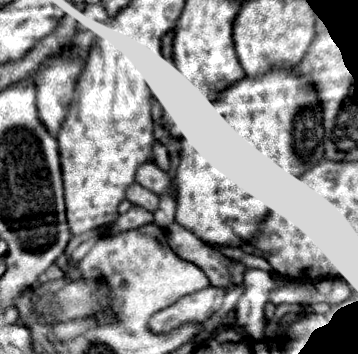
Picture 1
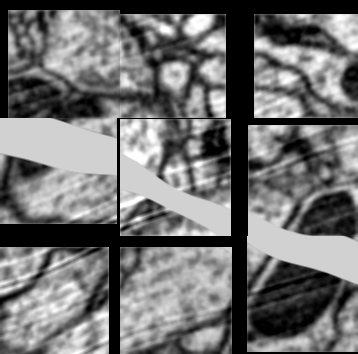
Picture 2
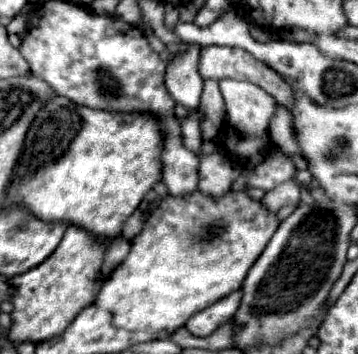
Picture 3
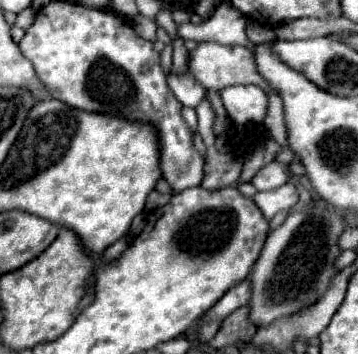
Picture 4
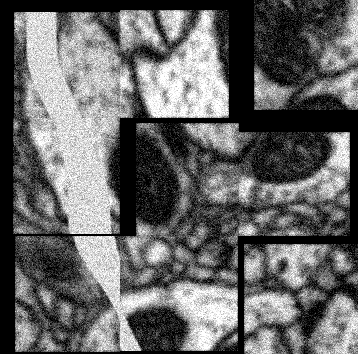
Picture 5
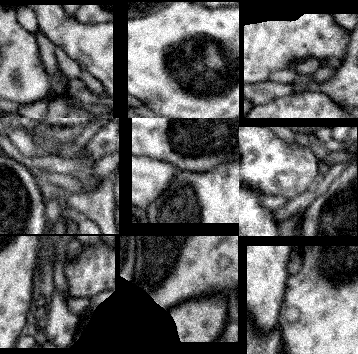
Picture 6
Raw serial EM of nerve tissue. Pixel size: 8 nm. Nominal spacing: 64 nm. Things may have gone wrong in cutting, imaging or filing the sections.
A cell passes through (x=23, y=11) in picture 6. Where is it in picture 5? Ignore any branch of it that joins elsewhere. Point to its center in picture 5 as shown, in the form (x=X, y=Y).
(x=308, y=299)

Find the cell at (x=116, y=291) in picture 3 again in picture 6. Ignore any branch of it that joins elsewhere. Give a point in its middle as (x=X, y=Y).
(x=341, y=315)

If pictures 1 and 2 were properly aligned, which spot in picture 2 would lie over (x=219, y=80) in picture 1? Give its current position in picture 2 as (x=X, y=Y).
(x=83, y=251)

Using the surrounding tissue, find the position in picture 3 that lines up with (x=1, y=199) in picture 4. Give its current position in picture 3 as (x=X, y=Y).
(x=5, y=205)

